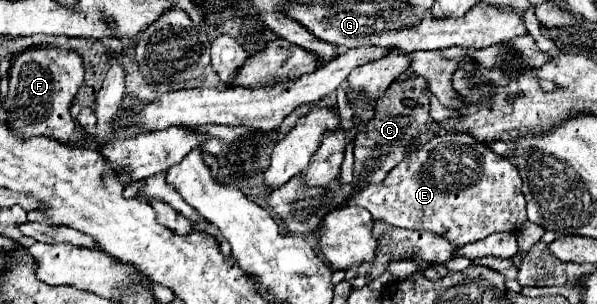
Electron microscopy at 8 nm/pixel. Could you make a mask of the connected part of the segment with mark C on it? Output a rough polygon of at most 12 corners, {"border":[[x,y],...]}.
{"border":[[424,78],[396,80],[354,138],[354,180],[380,182],[434,124]]}

